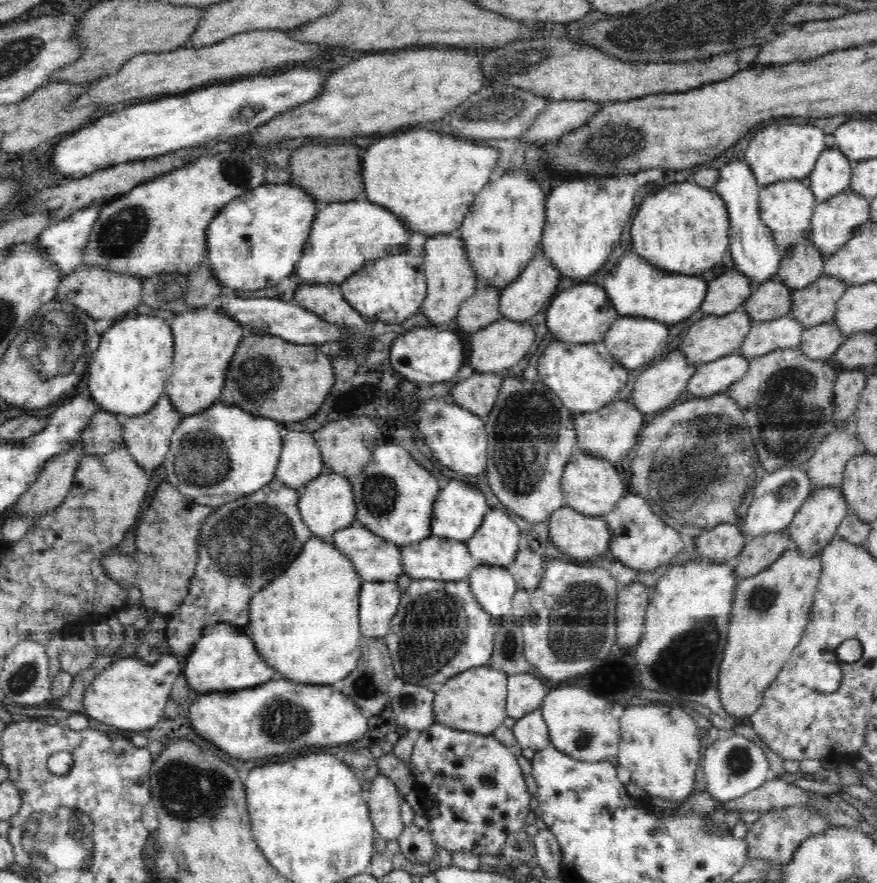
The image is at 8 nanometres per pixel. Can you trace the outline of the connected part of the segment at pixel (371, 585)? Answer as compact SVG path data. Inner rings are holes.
M363 581L359 598L359 625L364 638L382 638L390 632L401 594L397 581Z

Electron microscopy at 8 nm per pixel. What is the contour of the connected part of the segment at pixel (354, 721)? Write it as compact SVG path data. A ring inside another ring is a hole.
M270 680L258 688L234 694L194 694L190 706L192 729L230 756L250 760L264 756L300 756L322 746L351 744L368 732L368 714L354 701L330 686ZM310 746L310 750L306 750Z

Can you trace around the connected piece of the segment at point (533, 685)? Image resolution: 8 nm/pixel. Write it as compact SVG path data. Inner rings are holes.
M533 673L507 676L507 716L521 719L534 709L539 709L549 691L545 680L536 678Z

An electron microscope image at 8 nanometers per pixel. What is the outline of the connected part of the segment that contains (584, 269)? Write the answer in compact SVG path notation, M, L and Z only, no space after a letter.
M624 174L608 178L565 178L548 192L540 254L550 258L562 278L586 278L604 266L614 252L614 242L620 240L634 212L636 188L636 179Z

